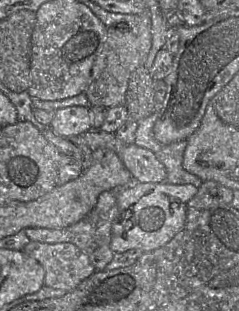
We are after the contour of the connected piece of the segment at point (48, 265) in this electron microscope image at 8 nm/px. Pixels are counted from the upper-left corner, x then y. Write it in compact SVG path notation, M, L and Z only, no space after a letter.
M30 241L22 250L45 269L44 286L70 292L96 268L89 257L73 243Z

